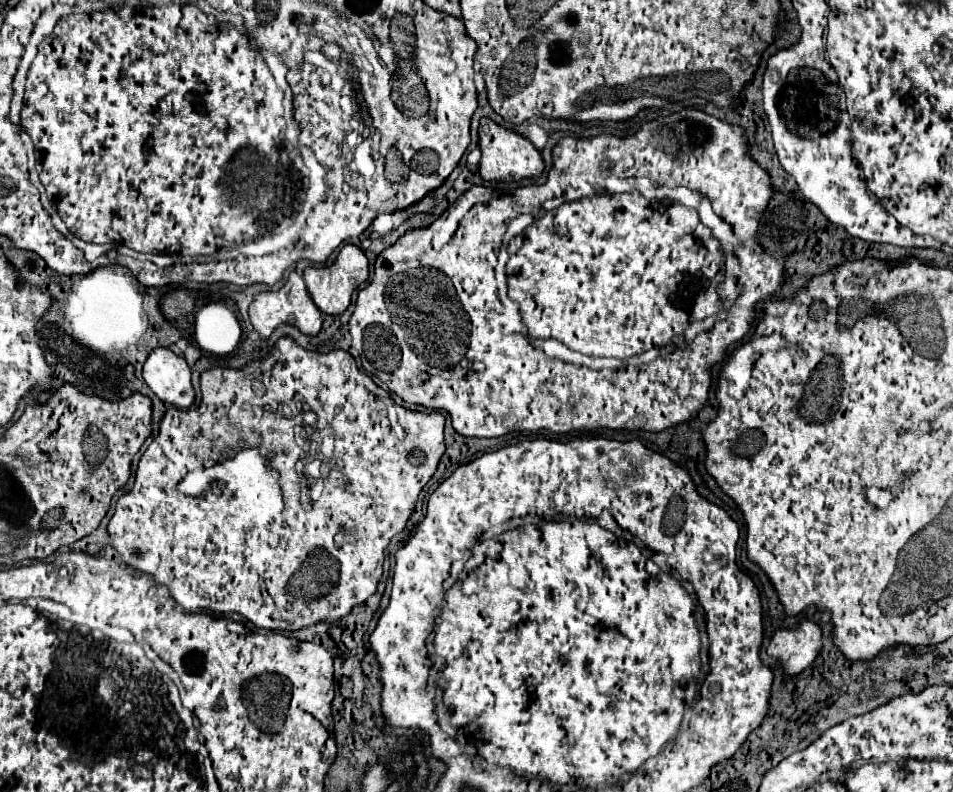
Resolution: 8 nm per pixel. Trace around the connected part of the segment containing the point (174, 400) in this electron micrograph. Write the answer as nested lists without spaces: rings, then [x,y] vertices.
[[[155,348],[149,354],[143,366],[143,380],[161,402],[189,408],[195,400],[191,368],[185,358],[173,354],[169,348]]]

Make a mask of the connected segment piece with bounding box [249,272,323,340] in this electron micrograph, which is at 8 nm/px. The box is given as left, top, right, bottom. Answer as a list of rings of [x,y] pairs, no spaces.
[[[291,272],[285,286],[279,288],[277,292],[261,292],[261,294],[257,294],[257,298],[249,306],[249,320],[251,320],[253,328],[257,330],[257,334],[263,340],[267,340],[271,336],[271,332],[279,324],[291,324],[291,326],[295,326],[299,332],[303,332],[307,336],[317,336],[319,330],[321,330],[321,324],[323,324],[321,312],[313,304],[309,292],[305,288],[305,282],[297,272]]]

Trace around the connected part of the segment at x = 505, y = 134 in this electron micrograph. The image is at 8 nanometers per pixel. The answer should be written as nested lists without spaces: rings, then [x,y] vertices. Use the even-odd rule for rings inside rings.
[[[481,118],[479,148],[481,148],[479,174],[487,182],[517,182],[525,178],[539,178],[543,172],[543,158],[539,150],[525,136],[507,130],[489,118]]]

